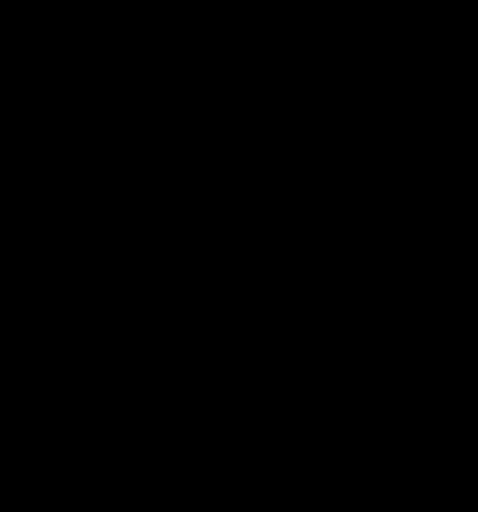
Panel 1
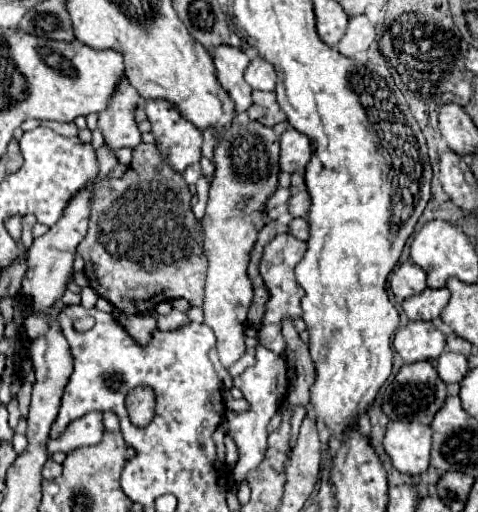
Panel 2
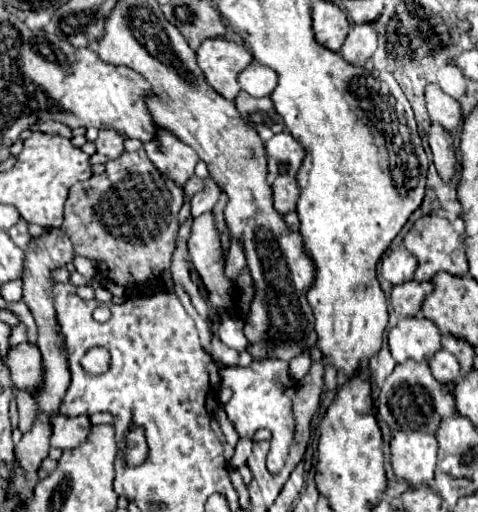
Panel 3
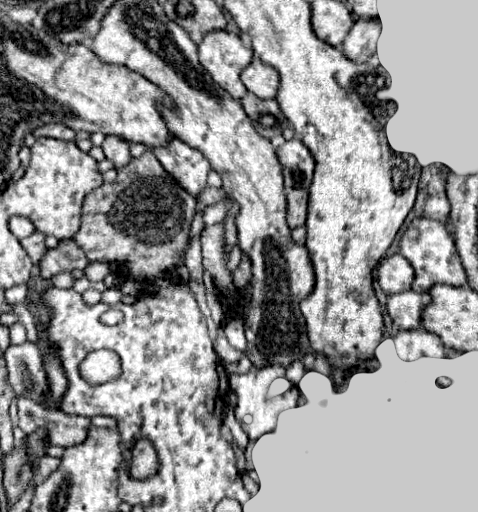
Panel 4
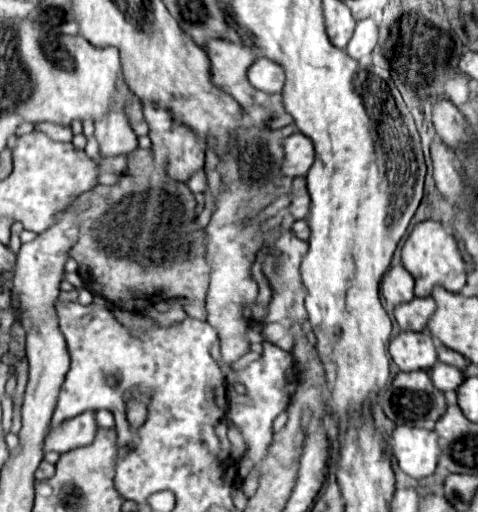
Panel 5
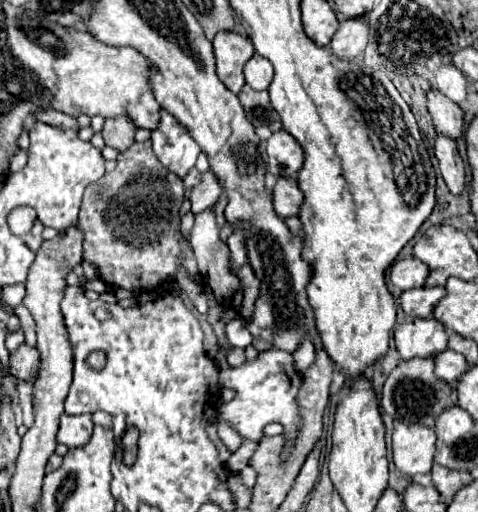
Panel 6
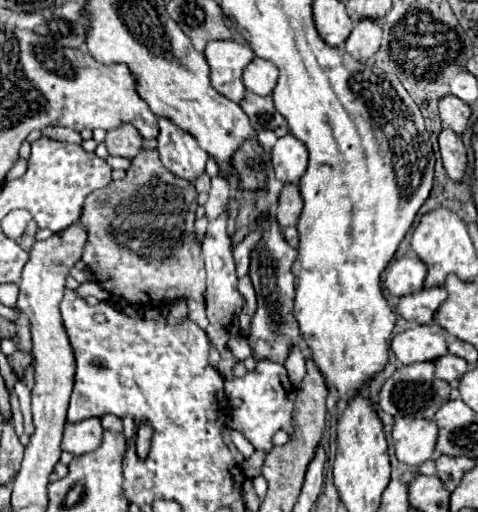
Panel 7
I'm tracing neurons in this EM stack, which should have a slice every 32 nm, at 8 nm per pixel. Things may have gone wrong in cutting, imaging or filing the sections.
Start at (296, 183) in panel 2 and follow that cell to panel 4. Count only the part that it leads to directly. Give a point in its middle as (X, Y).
(298, 201)

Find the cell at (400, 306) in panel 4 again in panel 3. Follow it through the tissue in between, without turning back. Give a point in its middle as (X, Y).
(408, 298)

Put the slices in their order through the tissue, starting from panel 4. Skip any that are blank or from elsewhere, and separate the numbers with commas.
4, 3, 6, 7, 5, 2

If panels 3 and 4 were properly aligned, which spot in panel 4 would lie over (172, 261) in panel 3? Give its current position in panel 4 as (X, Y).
(187, 265)

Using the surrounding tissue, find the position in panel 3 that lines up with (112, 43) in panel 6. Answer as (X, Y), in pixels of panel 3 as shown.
(109, 61)

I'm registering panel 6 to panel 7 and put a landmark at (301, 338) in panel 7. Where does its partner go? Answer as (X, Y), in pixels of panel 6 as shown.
(312, 325)

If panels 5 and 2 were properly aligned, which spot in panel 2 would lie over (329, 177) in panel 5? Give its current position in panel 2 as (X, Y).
(328, 175)

